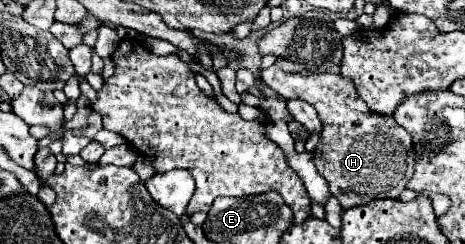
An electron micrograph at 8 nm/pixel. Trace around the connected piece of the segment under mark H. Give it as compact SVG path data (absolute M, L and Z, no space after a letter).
M277 65L259 69L259 79L287 101L301 99L317 111L323 121L323 133L313 151L315 165L319 175L327 181L331 195L339 199L343 209L375 199L395 199L405 189L415 171L411 135L399 127L393 117L371 111L357 95L351 79L335 73L295 75Z

